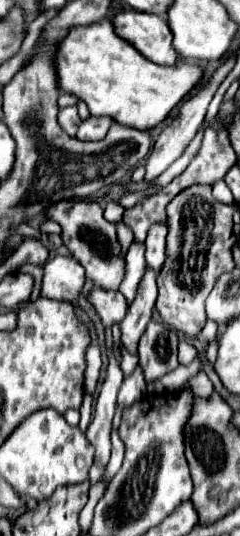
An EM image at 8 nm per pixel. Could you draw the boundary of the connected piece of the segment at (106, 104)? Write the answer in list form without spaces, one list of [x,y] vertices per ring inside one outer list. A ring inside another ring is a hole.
[[[102,18],[90,26],[70,30],[66,40],[60,42],[56,72],[60,88],[84,100],[92,116],[110,116],[122,126],[152,130],[166,120],[170,110],[184,96],[190,94],[202,80],[204,70],[196,64],[158,66],[146,60],[130,42],[116,36],[114,24],[108,18]]]

